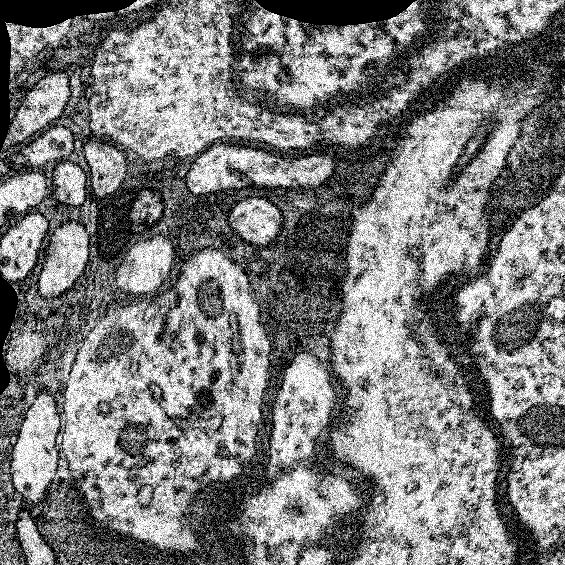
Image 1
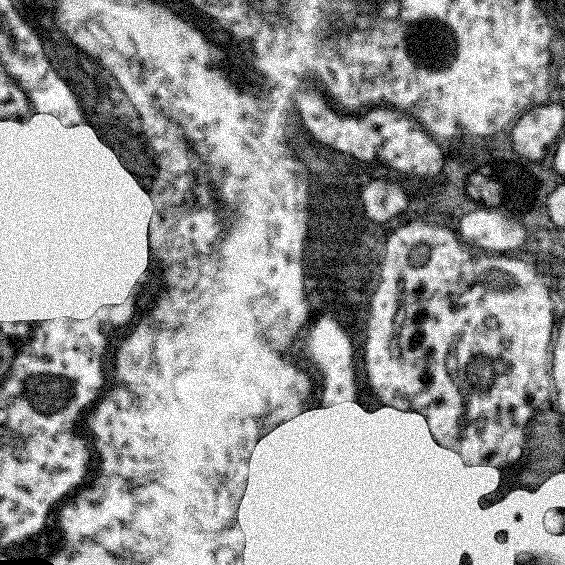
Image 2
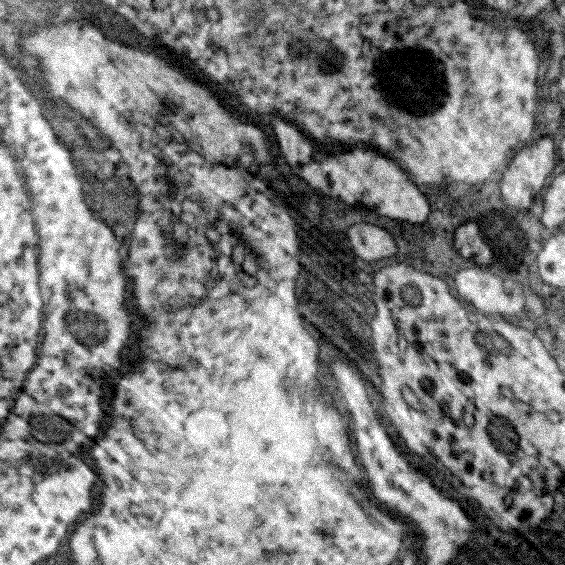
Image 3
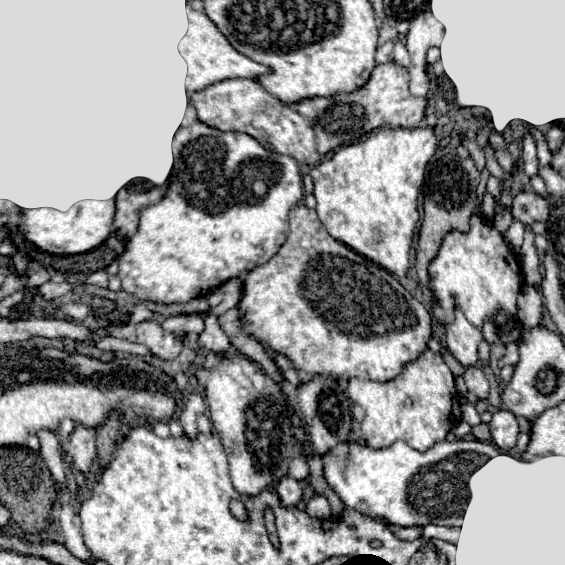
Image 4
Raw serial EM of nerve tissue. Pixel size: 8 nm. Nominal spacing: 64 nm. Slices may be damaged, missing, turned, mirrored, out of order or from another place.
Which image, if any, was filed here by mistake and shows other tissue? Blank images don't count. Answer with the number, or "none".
4

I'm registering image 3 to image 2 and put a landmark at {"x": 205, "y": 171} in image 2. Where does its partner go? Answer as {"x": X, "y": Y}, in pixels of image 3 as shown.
{"x": 194, "y": 207}

